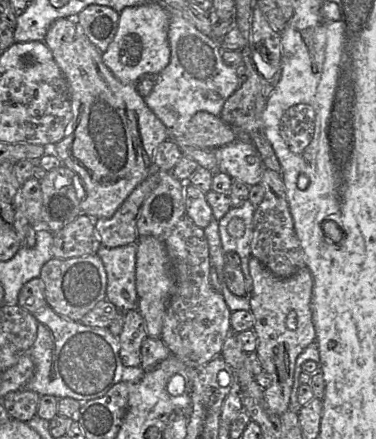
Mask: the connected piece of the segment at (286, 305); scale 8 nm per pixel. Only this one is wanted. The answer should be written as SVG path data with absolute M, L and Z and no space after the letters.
M254 256L250 257L249 271L253 282L250 305L255 317L256 352L263 370L271 378L270 386L263 392L264 400L267 409L280 416L290 408L297 357L316 341L311 310L313 277L304 268L290 277L279 278Z

